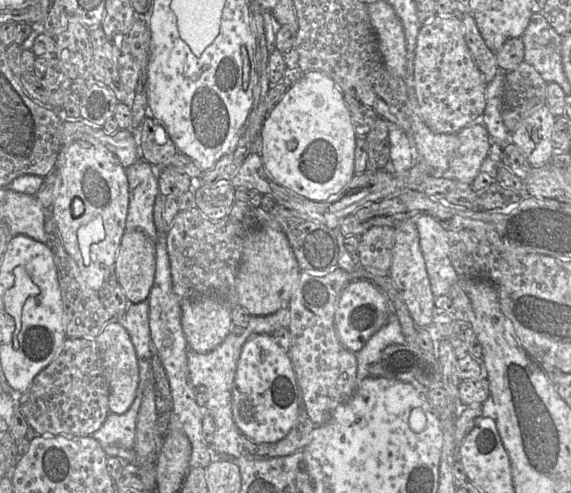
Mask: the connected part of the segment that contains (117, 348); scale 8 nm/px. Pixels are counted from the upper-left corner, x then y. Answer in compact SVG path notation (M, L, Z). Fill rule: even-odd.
M117 321L105 324L95 338L101 357L104 377L109 387L109 410L115 414L125 413L136 397L139 371L136 352L127 330Z

